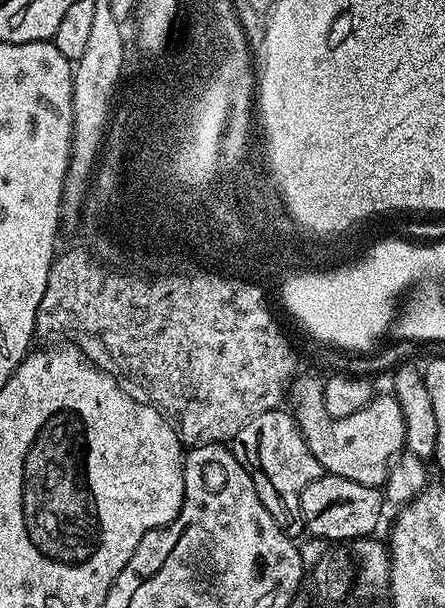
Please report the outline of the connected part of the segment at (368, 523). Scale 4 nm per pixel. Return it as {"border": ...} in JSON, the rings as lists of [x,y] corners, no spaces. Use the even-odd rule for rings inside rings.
{"border":[[[318,475],[300,496],[302,524],[307,535],[330,542],[349,543],[355,538],[365,538],[375,533],[382,518],[384,494],[381,489],[356,484],[356,480],[344,480],[344,476]]]}

